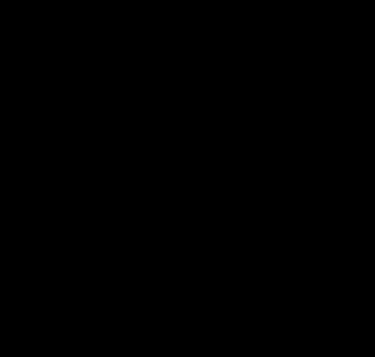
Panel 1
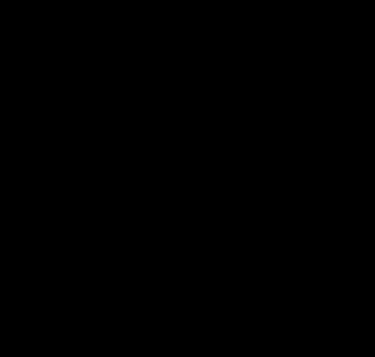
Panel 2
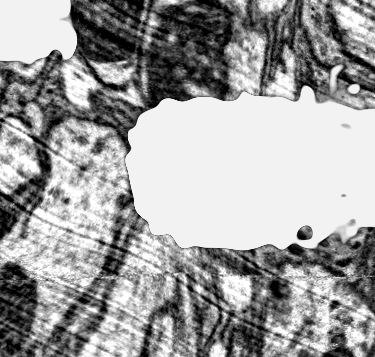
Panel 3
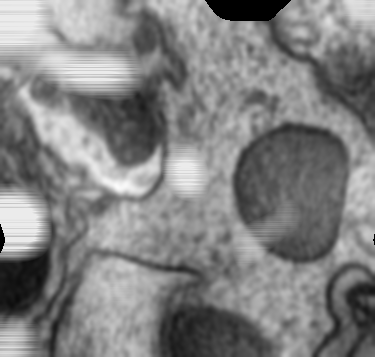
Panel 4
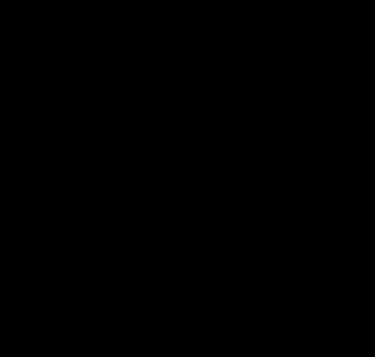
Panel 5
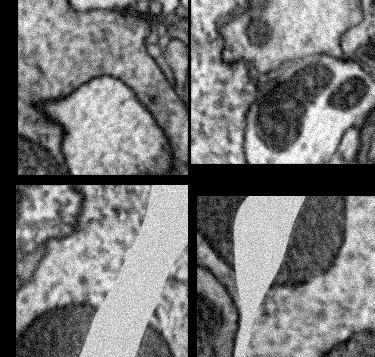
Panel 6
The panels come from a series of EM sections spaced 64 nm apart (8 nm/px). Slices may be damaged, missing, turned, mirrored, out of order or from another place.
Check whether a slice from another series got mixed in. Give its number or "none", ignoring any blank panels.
3

